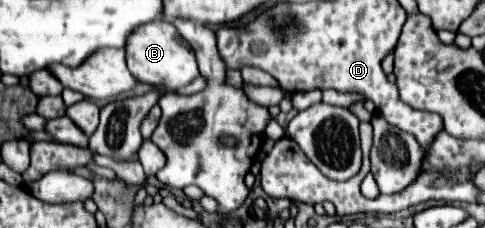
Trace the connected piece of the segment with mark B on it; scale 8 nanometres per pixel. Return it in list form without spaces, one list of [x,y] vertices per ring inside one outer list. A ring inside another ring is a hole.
[[[157,20],[153,24],[145,24],[137,36],[131,36],[127,44],[127,56],[129,56],[129,70],[137,80],[151,84],[151,86],[165,86],[171,92],[177,92],[191,84],[199,76],[197,60],[193,50],[189,48],[189,42],[179,36],[179,32],[173,28],[171,22]]]

